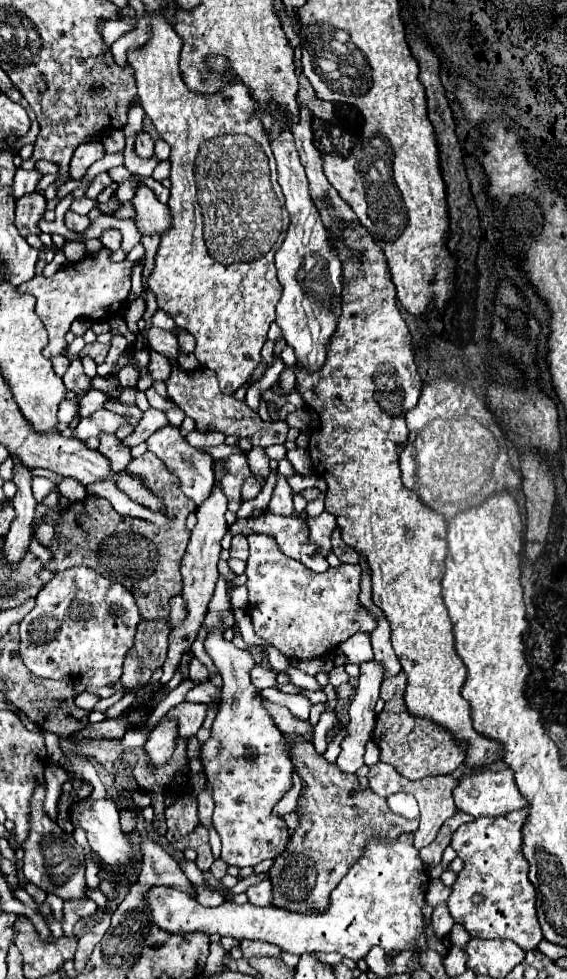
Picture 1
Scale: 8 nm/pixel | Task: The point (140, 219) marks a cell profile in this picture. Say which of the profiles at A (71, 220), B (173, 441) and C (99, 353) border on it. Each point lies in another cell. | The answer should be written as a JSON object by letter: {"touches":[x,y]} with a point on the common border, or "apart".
{"A":"apart","B":"apart","C":"apart"}

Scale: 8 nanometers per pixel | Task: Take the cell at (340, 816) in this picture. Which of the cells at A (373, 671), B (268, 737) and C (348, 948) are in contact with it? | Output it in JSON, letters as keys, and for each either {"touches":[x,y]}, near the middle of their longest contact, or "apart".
{"A":{"touches":[342,771]},"B":{"touches":[289,752]},"C":{"touches":[341,878]}}

